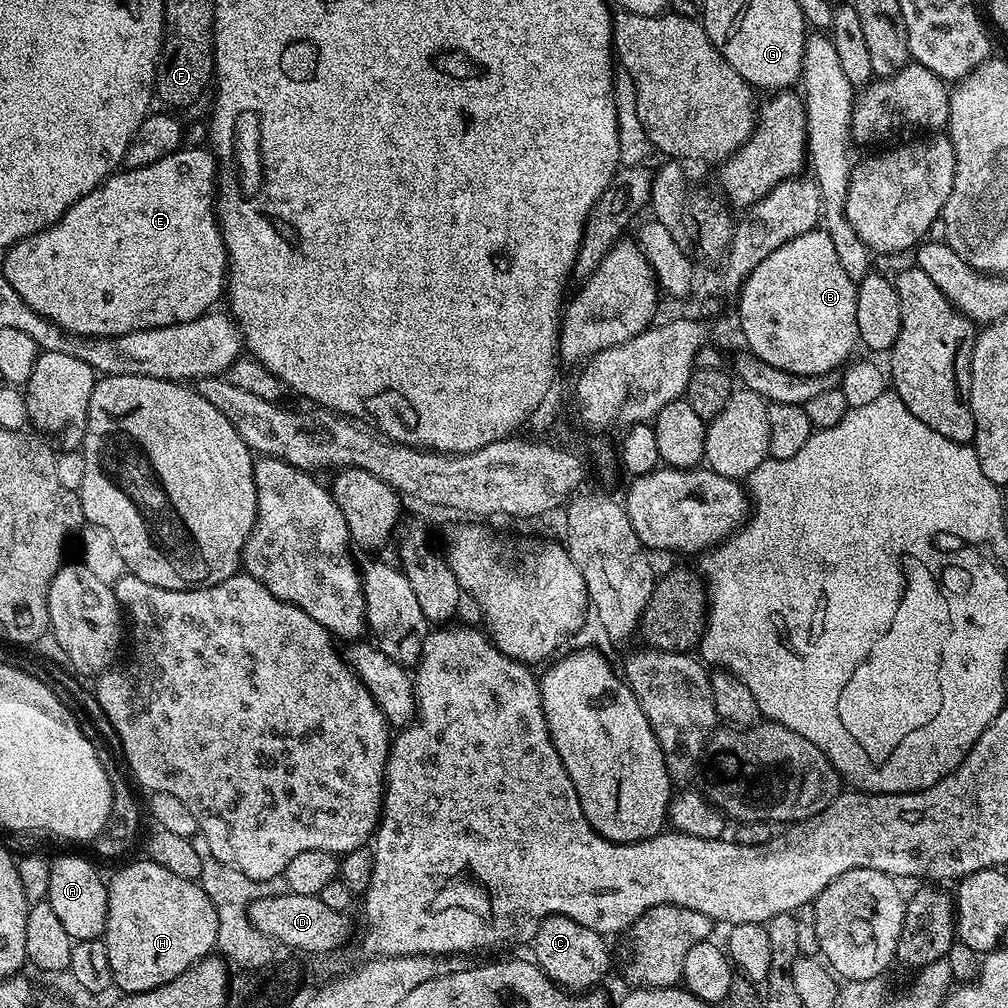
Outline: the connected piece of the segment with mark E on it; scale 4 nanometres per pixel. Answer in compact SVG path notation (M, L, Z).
M182 146L174 154L166 154L166 158L158 158L158 162L150 162L150 166L117 170L94 190L90 190L90 194L86 194L78 202L74 202L74 206L70 206L70 210L66 210L66 214L62 214L58 223L49 224L41 232L35 232L33 236L22 238L7 249L3 253L2 271L7 282L10 282L19 297L30 306L31 310L49 320L51 324L57 324L63 332L71 332L73 336L85 338L89 336L117 336L147 328L174 326L182 322L197 320L199 316L205 316L213 311L212 303L219 296L221 299L228 283L228 251L220 233L220 222L216 219L217 191L218 165L216 158L204 146L201 148Z

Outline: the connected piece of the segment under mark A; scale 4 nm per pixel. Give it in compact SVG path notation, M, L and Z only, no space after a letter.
M60 856L52 860L47 902L73 942L103 937L108 917L108 885L105 877L100 877L99 870L86 857Z

